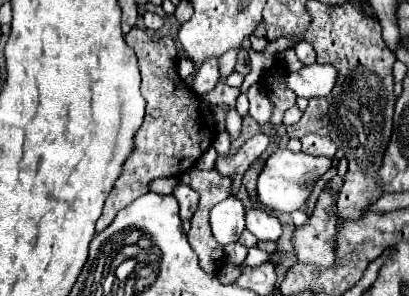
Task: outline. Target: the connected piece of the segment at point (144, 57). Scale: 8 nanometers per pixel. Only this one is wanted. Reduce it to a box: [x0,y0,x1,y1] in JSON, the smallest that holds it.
[97,26,217,232]

